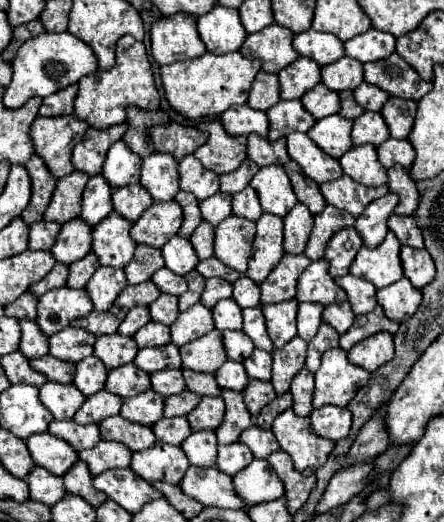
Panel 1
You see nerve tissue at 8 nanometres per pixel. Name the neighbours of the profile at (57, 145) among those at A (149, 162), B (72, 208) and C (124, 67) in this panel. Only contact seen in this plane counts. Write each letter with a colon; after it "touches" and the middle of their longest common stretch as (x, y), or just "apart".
A: apart
B: touches (65, 175)
C: touches (81, 119)

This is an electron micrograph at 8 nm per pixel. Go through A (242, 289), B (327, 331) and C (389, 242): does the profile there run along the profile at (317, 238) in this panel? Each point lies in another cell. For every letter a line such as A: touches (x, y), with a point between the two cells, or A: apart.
A: apart
B: apart
C: apart

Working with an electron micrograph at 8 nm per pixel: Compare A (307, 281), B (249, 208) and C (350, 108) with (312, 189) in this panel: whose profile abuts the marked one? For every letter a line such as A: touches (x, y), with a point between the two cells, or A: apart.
A: apart
B: apart
C: apart

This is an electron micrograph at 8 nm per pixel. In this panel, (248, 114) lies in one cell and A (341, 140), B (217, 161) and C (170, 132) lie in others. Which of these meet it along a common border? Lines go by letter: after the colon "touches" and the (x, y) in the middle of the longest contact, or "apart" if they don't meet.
A: apart
B: touches (228, 133)
C: apart

